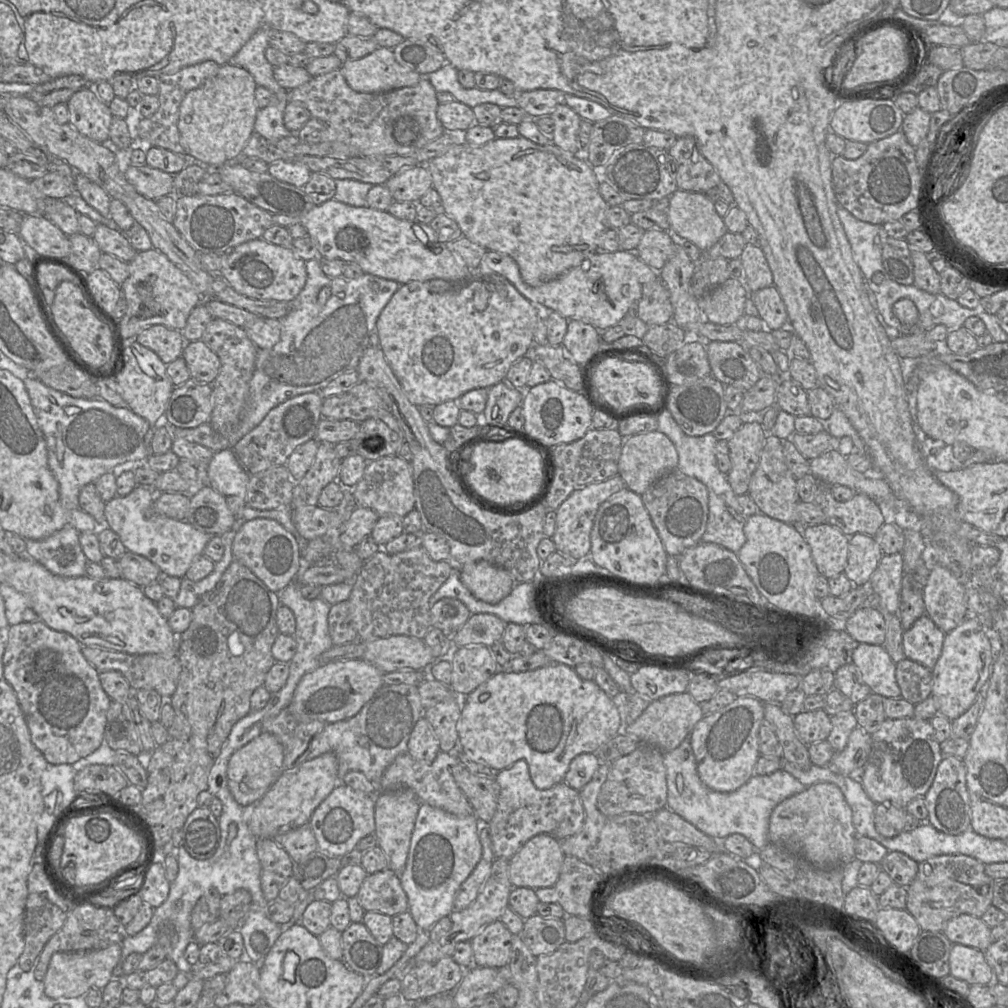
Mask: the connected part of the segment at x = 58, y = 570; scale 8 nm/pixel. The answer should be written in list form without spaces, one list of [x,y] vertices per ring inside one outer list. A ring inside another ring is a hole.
[[[66,525],[44,539],[27,539],[26,556],[55,575],[84,576],[88,560],[82,550],[79,536],[80,532],[75,527]]]

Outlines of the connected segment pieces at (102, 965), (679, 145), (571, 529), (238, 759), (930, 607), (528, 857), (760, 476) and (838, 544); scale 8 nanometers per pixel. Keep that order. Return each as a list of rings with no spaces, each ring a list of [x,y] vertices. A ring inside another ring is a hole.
[[[122,943],[99,950],[54,953],[43,980],[45,994],[52,999],[72,1000],[84,997],[92,989],[104,989],[114,978],[114,969],[121,959],[121,954]]]
[[[678,137],[668,152],[674,164],[678,189],[706,193],[722,181],[698,150],[693,137]]]
[[[617,474],[604,481],[590,483],[576,489],[556,510],[556,530],[551,538],[556,545],[557,551],[576,560],[589,557],[591,531],[600,505],[626,487],[625,481]]]
[[[262,732],[247,744],[236,750],[227,767],[227,783],[230,792],[241,806],[252,806],[267,792],[282,772],[284,747],[271,733]]]
[[[936,565],[923,587],[925,612],[944,633],[958,627],[967,617],[966,590],[947,568]]]
[[[545,833],[535,835],[509,860],[509,880],[513,887],[551,887],[560,876],[564,858],[560,840]]]
[[[768,433],[764,441],[760,461],[754,471],[748,493],[760,512],[785,523],[797,523],[797,504],[800,501],[796,490],[796,481],[785,462],[783,440]]]
[[[829,523],[806,526],[803,536],[821,575],[832,578],[844,572],[848,559],[848,536]]]

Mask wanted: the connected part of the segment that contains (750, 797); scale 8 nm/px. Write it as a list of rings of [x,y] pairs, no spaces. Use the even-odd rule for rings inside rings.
[[[690,734],[677,748],[663,753],[667,781],[666,807],[716,840],[724,840],[734,833],[742,834],[756,850],[770,843],[769,819],[773,809],[786,798],[807,788],[790,773],[779,769],[769,775],[753,774],[735,791],[718,792],[707,787],[698,775]]]

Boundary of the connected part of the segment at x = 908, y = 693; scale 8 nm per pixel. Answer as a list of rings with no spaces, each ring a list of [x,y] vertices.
[[[904,658],[896,663],[896,681],[901,697],[916,705],[931,696],[932,672],[922,664]]]

